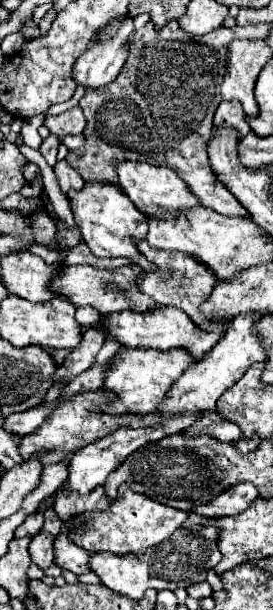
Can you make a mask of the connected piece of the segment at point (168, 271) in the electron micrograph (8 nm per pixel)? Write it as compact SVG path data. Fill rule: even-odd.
M136 241L138 243L138 251L142 255L146 255L146 259L150 263L156 265L156 271L150 271L146 273L146 277L140 281L140 289L142 293L146 293L148 297L152 297L156 303L160 305L168 305L168 307L176 307L176 309L182 309L200 329L206 329L206 331L214 331L218 335L222 335L230 323L224 321L224 323L214 323L210 319L204 317L204 313L200 313L200 305L206 301L208 293L212 293L212 289L216 287L218 283L218 277L216 273L204 265L202 261L198 261L196 257L192 255L186 255L186 253L180 253L180 251L162 251L162 249L154 249L150 245L146 245L144 241Z

